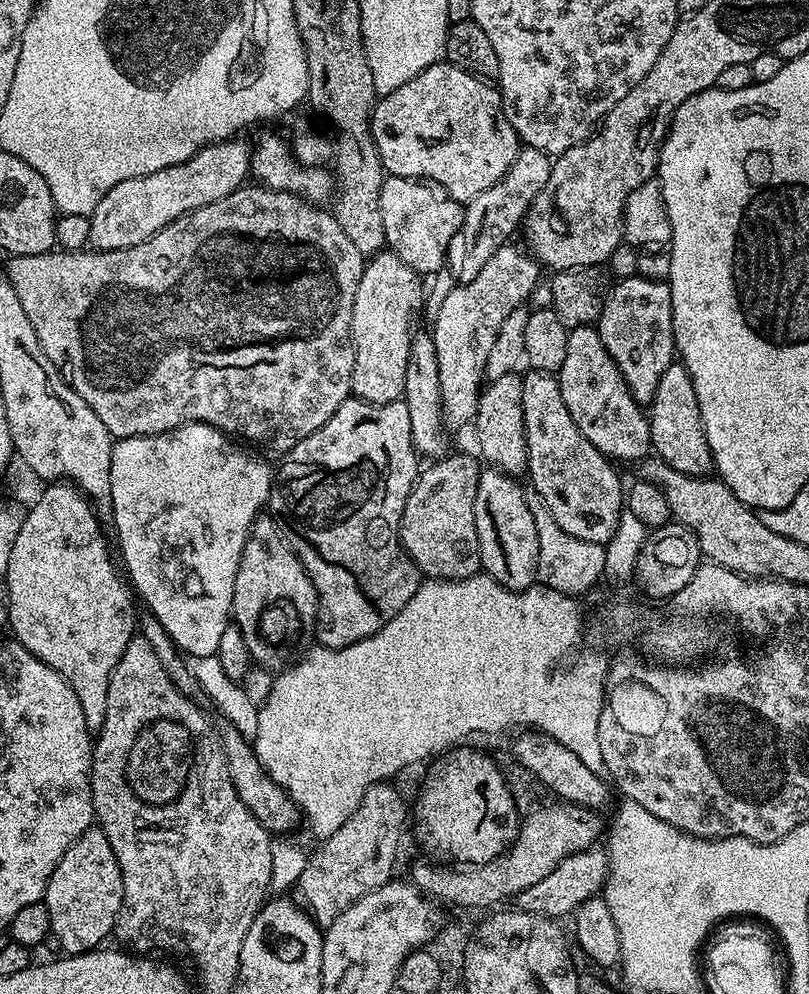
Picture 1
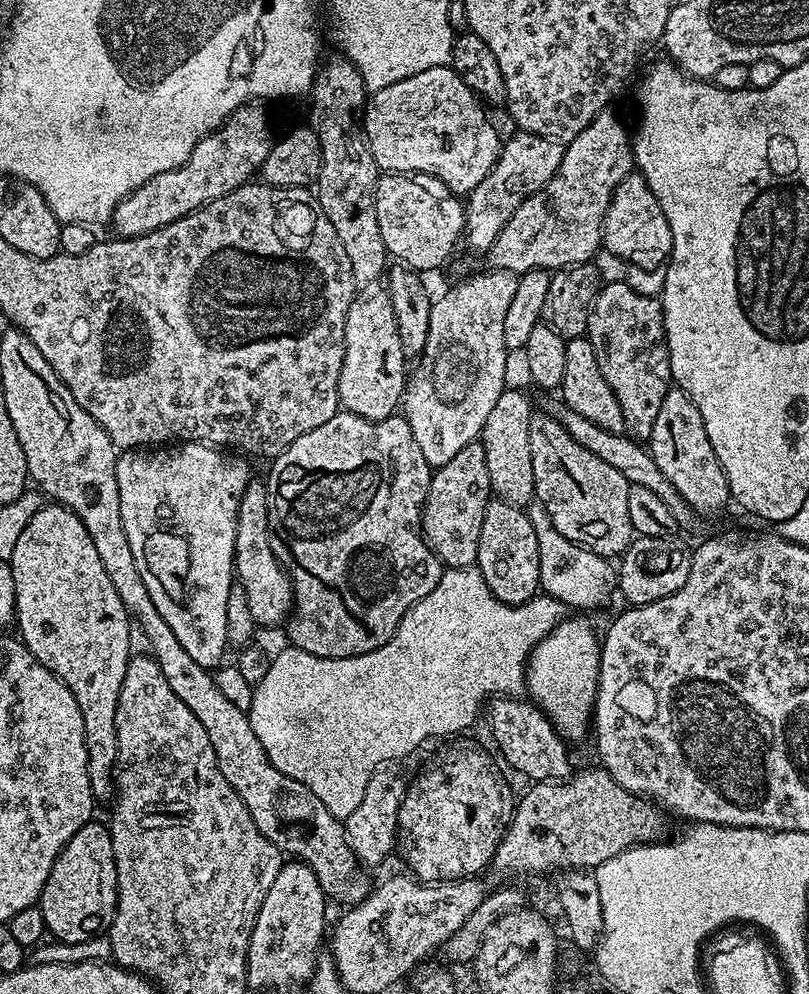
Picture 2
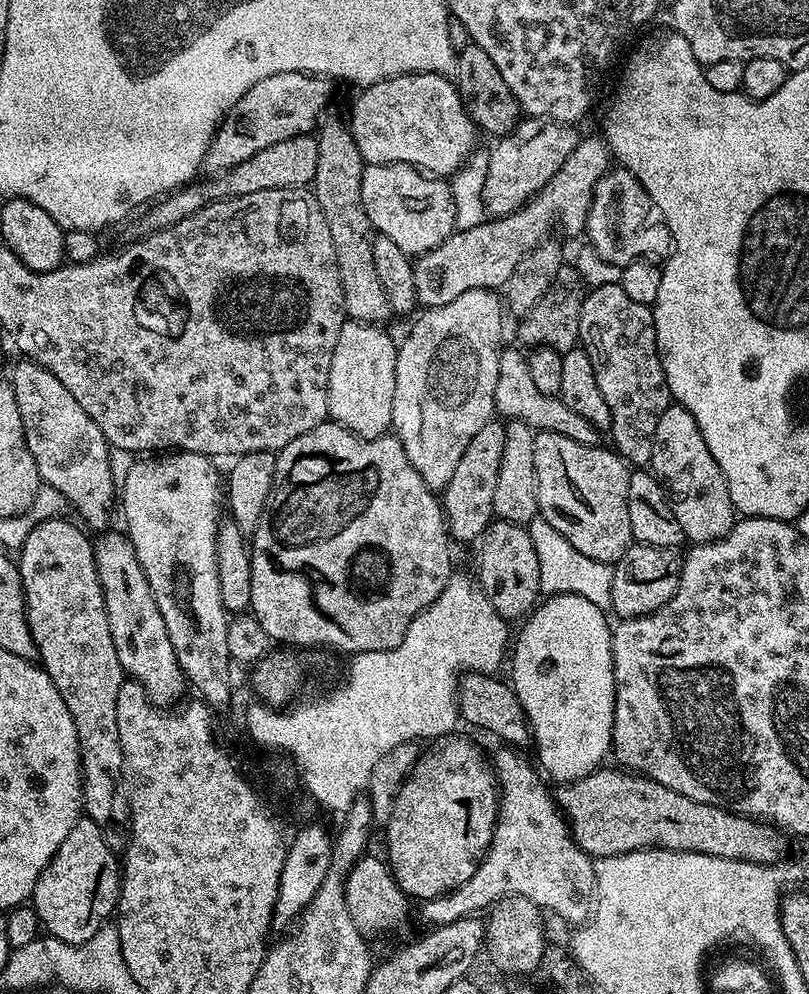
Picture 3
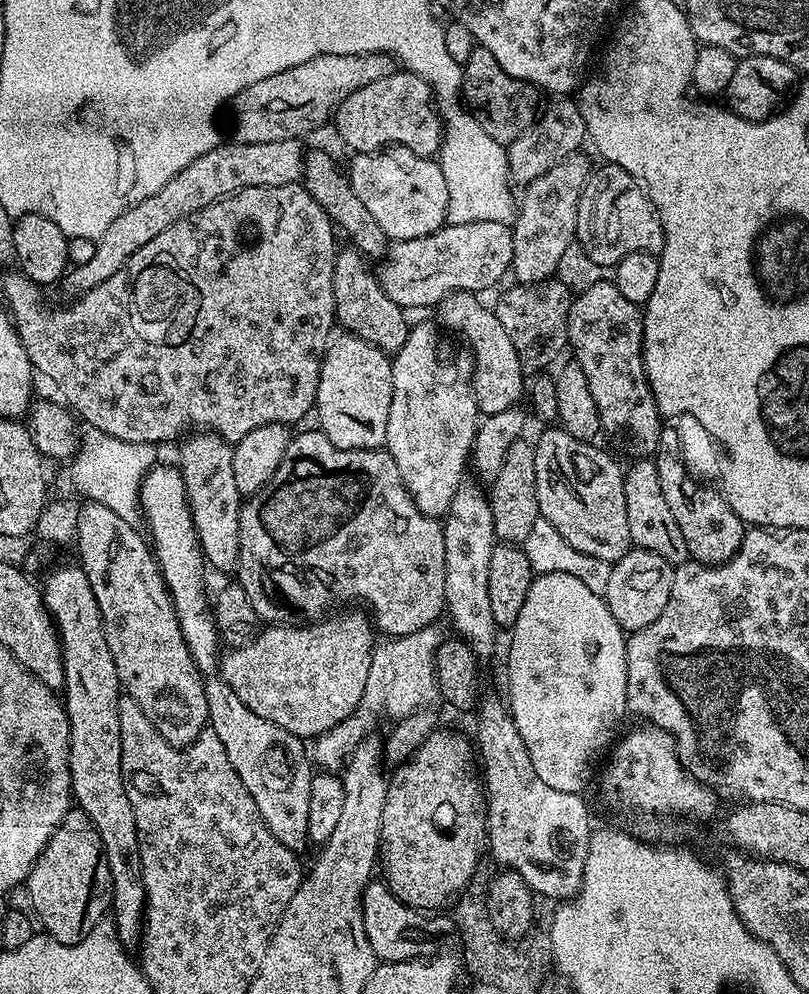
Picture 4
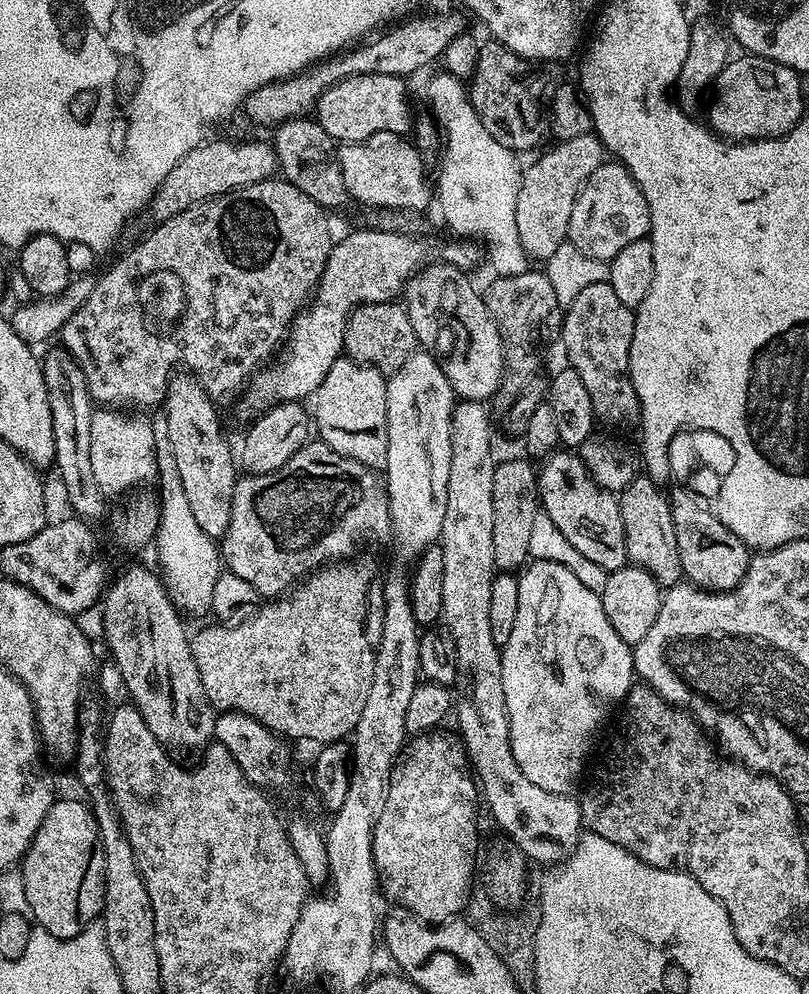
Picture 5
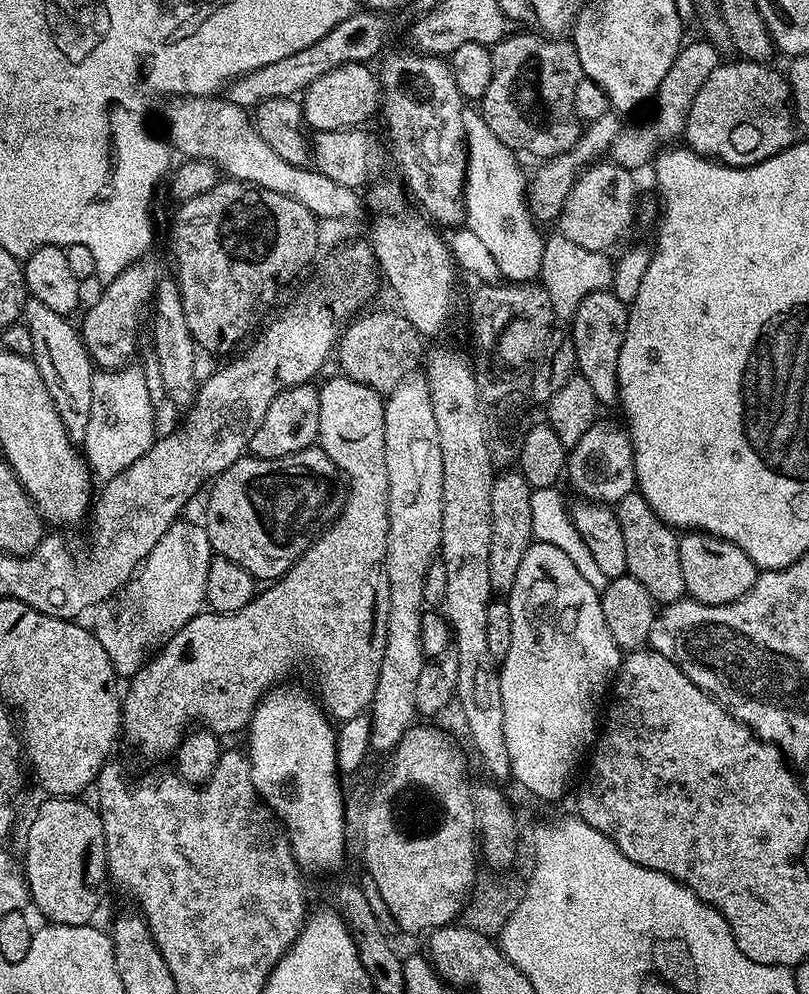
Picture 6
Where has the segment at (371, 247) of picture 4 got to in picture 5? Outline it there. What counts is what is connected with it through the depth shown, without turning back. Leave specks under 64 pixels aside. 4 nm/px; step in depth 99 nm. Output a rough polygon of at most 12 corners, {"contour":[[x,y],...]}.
{"contour":[[316,119],[275,125],[278,172],[325,210],[350,197]]}

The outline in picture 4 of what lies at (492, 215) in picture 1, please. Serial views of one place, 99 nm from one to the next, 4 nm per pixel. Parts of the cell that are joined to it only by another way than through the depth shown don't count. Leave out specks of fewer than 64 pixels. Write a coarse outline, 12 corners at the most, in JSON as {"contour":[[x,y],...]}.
{"contour":[[556,98],[507,145],[523,186],[585,147],[579,103]]}

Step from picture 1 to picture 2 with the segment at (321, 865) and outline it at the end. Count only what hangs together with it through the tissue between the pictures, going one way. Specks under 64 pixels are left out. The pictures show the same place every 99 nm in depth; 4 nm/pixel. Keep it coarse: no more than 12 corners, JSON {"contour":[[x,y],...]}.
{"contour":[[376,768],[343,821],[361,865],[380,864],[398,844],[398,810],[409,781]]}

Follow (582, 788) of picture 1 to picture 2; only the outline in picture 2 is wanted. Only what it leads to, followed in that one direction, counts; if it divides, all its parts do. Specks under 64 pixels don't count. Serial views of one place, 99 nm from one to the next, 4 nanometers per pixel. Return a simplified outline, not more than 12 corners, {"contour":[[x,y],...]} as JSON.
{"contour":[[524,698],[487,701],[488,728],[525,781],[574,765],[548,715]]}

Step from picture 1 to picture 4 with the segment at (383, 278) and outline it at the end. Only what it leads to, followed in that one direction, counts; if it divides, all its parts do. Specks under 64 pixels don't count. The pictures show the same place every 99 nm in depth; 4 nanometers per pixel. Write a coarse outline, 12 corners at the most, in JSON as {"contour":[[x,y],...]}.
{"contour":[[351,334],[320,362],[314,416],[339,448],[385,447],[392,361]]}

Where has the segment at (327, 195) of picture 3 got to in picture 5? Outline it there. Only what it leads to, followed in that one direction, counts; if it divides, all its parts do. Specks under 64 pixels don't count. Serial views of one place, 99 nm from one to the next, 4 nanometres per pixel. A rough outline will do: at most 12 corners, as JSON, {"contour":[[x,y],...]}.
{"contour":[[403,303],[360,304],[347,359],[391,374],[417,351]]}

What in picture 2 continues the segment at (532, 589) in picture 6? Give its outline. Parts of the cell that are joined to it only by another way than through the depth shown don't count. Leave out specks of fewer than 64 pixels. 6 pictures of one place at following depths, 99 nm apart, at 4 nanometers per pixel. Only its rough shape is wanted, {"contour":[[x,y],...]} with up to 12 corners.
{"contour":[[565,618],[534,646],[527,695],[565,741],[593,727],[601,643]]}

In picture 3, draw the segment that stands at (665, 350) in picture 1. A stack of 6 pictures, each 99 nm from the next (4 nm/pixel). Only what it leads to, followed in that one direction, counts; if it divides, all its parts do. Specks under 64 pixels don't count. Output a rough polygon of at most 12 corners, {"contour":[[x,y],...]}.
{"contour":[[619,283],[582,302],[578,344],[611,447],[651,465],[670,403],[651,307]]}

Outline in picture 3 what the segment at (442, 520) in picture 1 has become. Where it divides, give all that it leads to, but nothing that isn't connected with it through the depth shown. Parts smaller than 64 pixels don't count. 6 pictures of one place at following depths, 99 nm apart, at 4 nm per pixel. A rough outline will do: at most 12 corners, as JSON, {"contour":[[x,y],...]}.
{"contour":[[493,418],[470,438],[442,489],[453,541],[479,541],[494,519],[505,445]]}

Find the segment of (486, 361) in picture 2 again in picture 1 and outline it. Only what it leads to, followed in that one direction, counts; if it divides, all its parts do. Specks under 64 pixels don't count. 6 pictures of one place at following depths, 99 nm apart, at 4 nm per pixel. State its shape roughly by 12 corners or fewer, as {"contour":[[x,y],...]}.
{"contour":[[503,244],[431,325],[449,425],[475,417],[506,314],[541,265]]}

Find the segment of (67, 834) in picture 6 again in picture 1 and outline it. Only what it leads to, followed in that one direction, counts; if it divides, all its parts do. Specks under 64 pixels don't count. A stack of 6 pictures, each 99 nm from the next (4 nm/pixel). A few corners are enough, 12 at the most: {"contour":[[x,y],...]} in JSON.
{"contour":[[98,826],[62,854],[44,891],[61,953],[113,935],[118,858]]}

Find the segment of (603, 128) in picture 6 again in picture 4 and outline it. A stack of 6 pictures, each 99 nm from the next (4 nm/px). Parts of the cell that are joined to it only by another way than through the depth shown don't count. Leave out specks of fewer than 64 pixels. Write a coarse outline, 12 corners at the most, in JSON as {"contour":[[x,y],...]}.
{"contour":[[583,151],[523,185],[511,275],[542,284],[576,238]]}

